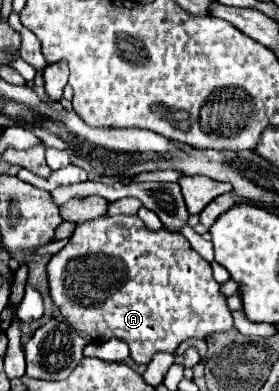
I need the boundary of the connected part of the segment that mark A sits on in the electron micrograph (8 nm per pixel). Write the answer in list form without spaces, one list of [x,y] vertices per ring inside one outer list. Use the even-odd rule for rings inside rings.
[[[102,216],[78,224],[70,242],[52,256],[48,282],[54,304],[74,330],[96,340],[124,340],[130,346],[132,360],[138,364],[148,364],[156,352],[174,352],[188,338],[206,338],[214,332],[228,332],[234,326],[226,296],[220,294],[220,284],[212,278],[210,262],[196,254],[182,234],[152,232],[138,216]]]

